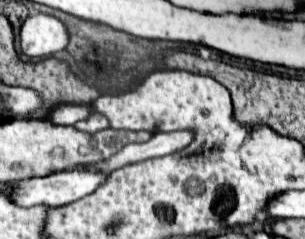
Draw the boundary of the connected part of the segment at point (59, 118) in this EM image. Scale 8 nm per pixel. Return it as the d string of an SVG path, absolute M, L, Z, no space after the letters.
M64 104L64 106L60 106L60 110L56 110L56 114L52 114L50 120L52 120L54 124L70 126L70 124L76 124L78 120L88 118L90 112L92 112L92 110L84 110L84 106L78 106L78 104L74 104L74 106Z

